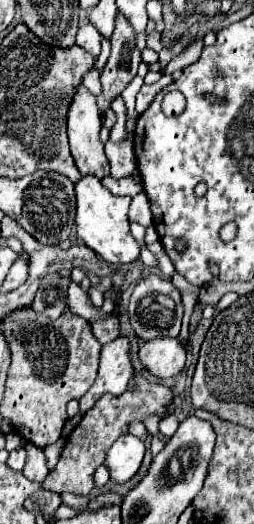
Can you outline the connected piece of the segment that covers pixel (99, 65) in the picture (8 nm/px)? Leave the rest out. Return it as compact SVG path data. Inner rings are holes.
M103 38L101 39L101 53L99 54L95 63L95 68L100 72L105 66L111 51L110 41Z

